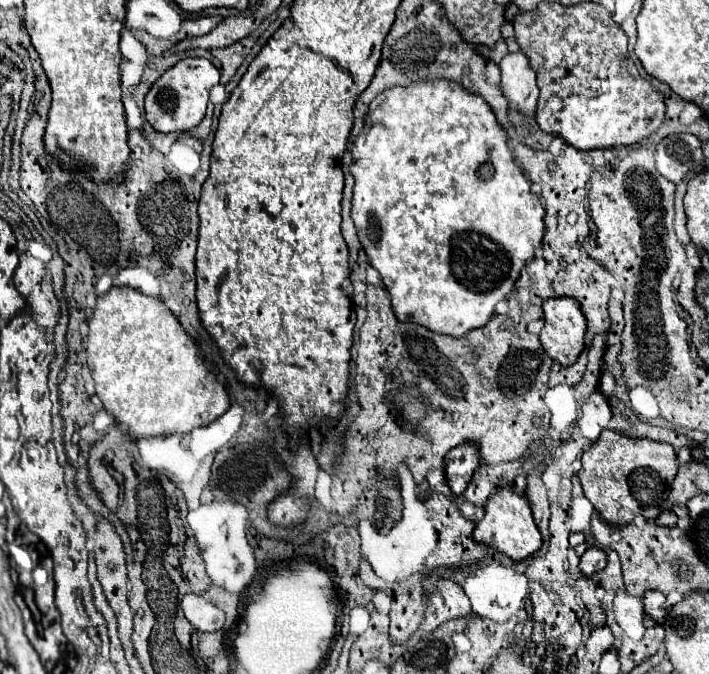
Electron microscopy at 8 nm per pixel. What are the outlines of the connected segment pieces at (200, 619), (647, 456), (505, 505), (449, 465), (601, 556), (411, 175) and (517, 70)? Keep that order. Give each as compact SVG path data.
M187 593L181 601L181 609L191 621L191 625L205 633L219 631L225 623L225 613L217 605L213 605L205 595Z
M603 431L599 439L583 453L581 463L583 463L583 469L577 475L581 479L585 497L593 503L595 511L613 525L627 525L639 513L645 519L655 519L661 513L661 501L667 499L669 485L675 479L679 469L679 461L673 445L651 441L651 439L631 439L617 431Z
M505 485L505 487L495 489L493 495L487 499L485 517L475 527L475 541L485 543L491 549L497 549L497 551L509 555L513 561L521 561L521 559L529 557L531 553L535 553L543 545L543 539L541 539L541 533L539 533L535 519L533 519L531 503L529 503L527 495L515 493L513 485Z
M457 445L447 453L445 473L449 487L455 495L461 495L467 489L477 467L479 467L477 445Z
M589 547L581 557L581 569L587 577L591 577L595 571L601 571L605 565L607 565L607 553L599 547Z
M429 79L429 81L415 81L411 85L395 85L393 89L385 89L385 93L379 93L371 103L365 119L365 127L349 149L351 153L349 169L355 179L351 219L357 227L359 241L371 265L381 273L381 279L391 295L391 305L399 321L407 321L411 317L415 323L435 333L463 337L467 331L483 327L489 321L489 317L495 311L495 305L513 291L513 285L519 279L521 269L531 261L531 257L535 257L535 249L541 245L541 239L543 239L545 211L543 207L539 207L537 195L531 193L531 181L513 161L507 141L509 141L507 131L501 127L493 109L489 109L489 105L485 103L485 99L481 99L479 95L467 93L467 89L461 89L457 81Z
M507 53L501 59L501 89L503 95L517 103L523 115L533 115L539 89L537 89L537 75L533 73L529 59L525 53Z

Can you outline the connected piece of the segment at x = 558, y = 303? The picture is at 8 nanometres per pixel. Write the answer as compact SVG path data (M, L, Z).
M553 297L543 301L545 327L541 329L541 345L547 355L563 367L573 365L585 349L587 321L581 313L581 303L569 297Z

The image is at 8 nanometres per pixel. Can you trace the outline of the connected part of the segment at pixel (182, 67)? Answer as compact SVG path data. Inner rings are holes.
M185 57L175 63L169 71L165 71L151 87L145 97L145 113L147 121L161 133L169 131L189 131L199 125L207 111L209 91L219 83L219 69L205 57Z

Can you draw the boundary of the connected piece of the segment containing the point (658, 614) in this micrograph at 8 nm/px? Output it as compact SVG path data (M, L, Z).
M649 591L643 597L643 605L645 605L645 613L655 619L657 623L663 623L667 617L667 603L665 603L665 595L657 593L657 591Z

